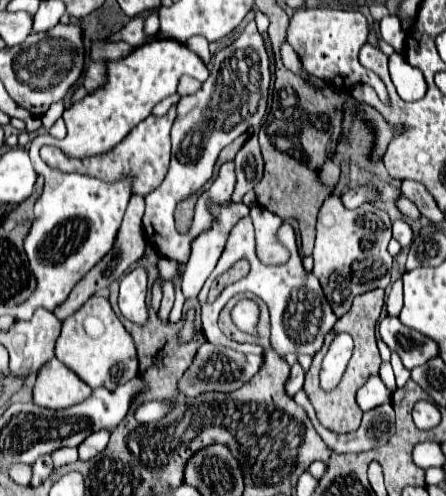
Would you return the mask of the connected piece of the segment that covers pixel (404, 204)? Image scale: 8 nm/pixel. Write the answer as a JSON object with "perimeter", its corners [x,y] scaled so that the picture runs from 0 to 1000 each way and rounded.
{"perimeter":[[[895,395],[890,407],[886,407],[886,415],[899,423],[899,431],[908,431],[908,435],[917,435],[917,440],[926,440],[926,444],[944,440],[944,427],[935,423],[935,415],[930,415],[926,407],[917,407],[908,395]]]}

